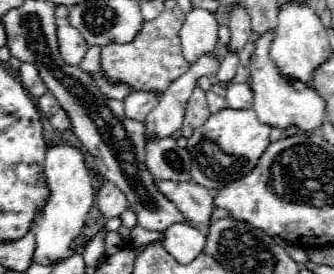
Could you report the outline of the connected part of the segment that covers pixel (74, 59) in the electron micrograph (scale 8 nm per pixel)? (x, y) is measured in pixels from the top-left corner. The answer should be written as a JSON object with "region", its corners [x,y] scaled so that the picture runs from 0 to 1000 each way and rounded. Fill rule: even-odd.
{"region":[[[180,91],[174,99],[174,164],[180,164],[180,201],[204,237],[234,237],[263,186],[263,157],[251,135],[240,135],[240,113],[222,106],[216,91]]]}

